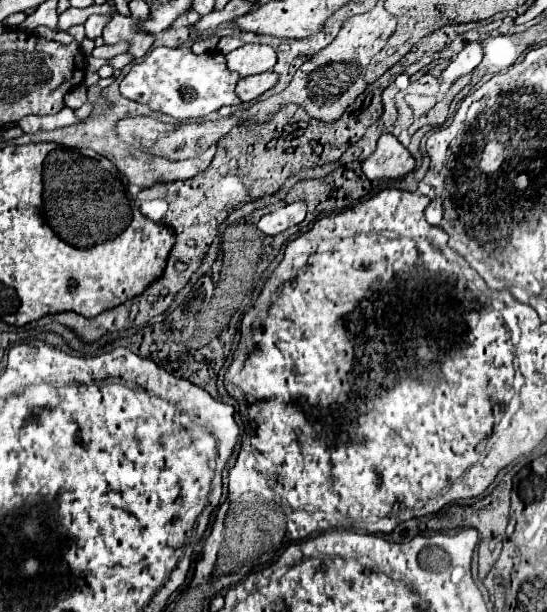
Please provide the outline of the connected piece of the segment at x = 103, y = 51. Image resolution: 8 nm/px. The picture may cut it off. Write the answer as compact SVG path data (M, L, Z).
M119 42L119 44L115 44L115 46L105 46L105 44L101 44L101 46L97 46L97 48L93 50L93 56L95 56L95 58L113 58L113 56L117 56L117 54L123 54L127 48L129 48L129 44L125 44L125 42Z

